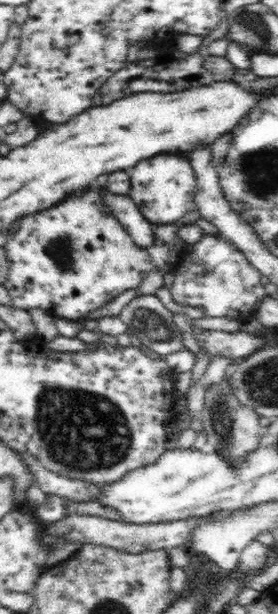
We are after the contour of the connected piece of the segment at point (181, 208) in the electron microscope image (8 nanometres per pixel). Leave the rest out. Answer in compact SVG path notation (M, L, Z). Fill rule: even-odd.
M165 152L149 160L141 160L139 164L125 171L130 176L131 183L127 196L133 200L143 216L155 226L173 224L181 220L187 212L197 209L194 201L197 177L187 156L182 152L171 152L171 154Z

